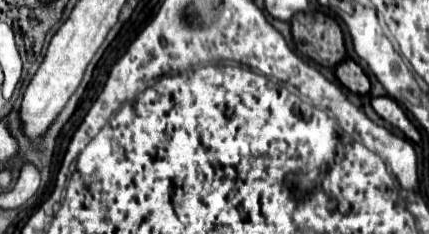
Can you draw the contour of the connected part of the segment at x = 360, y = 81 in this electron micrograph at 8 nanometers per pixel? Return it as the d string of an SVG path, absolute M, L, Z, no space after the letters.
M345 59L345 61L337 67L335 75L337 75L337 79L339 79L349 91L353 91L353 93L357 93L357 95L367 95L367 93L371 91L371 81L369 81L369 77L367 77L365 71L361 69L361 65L355 63L353 59Z

